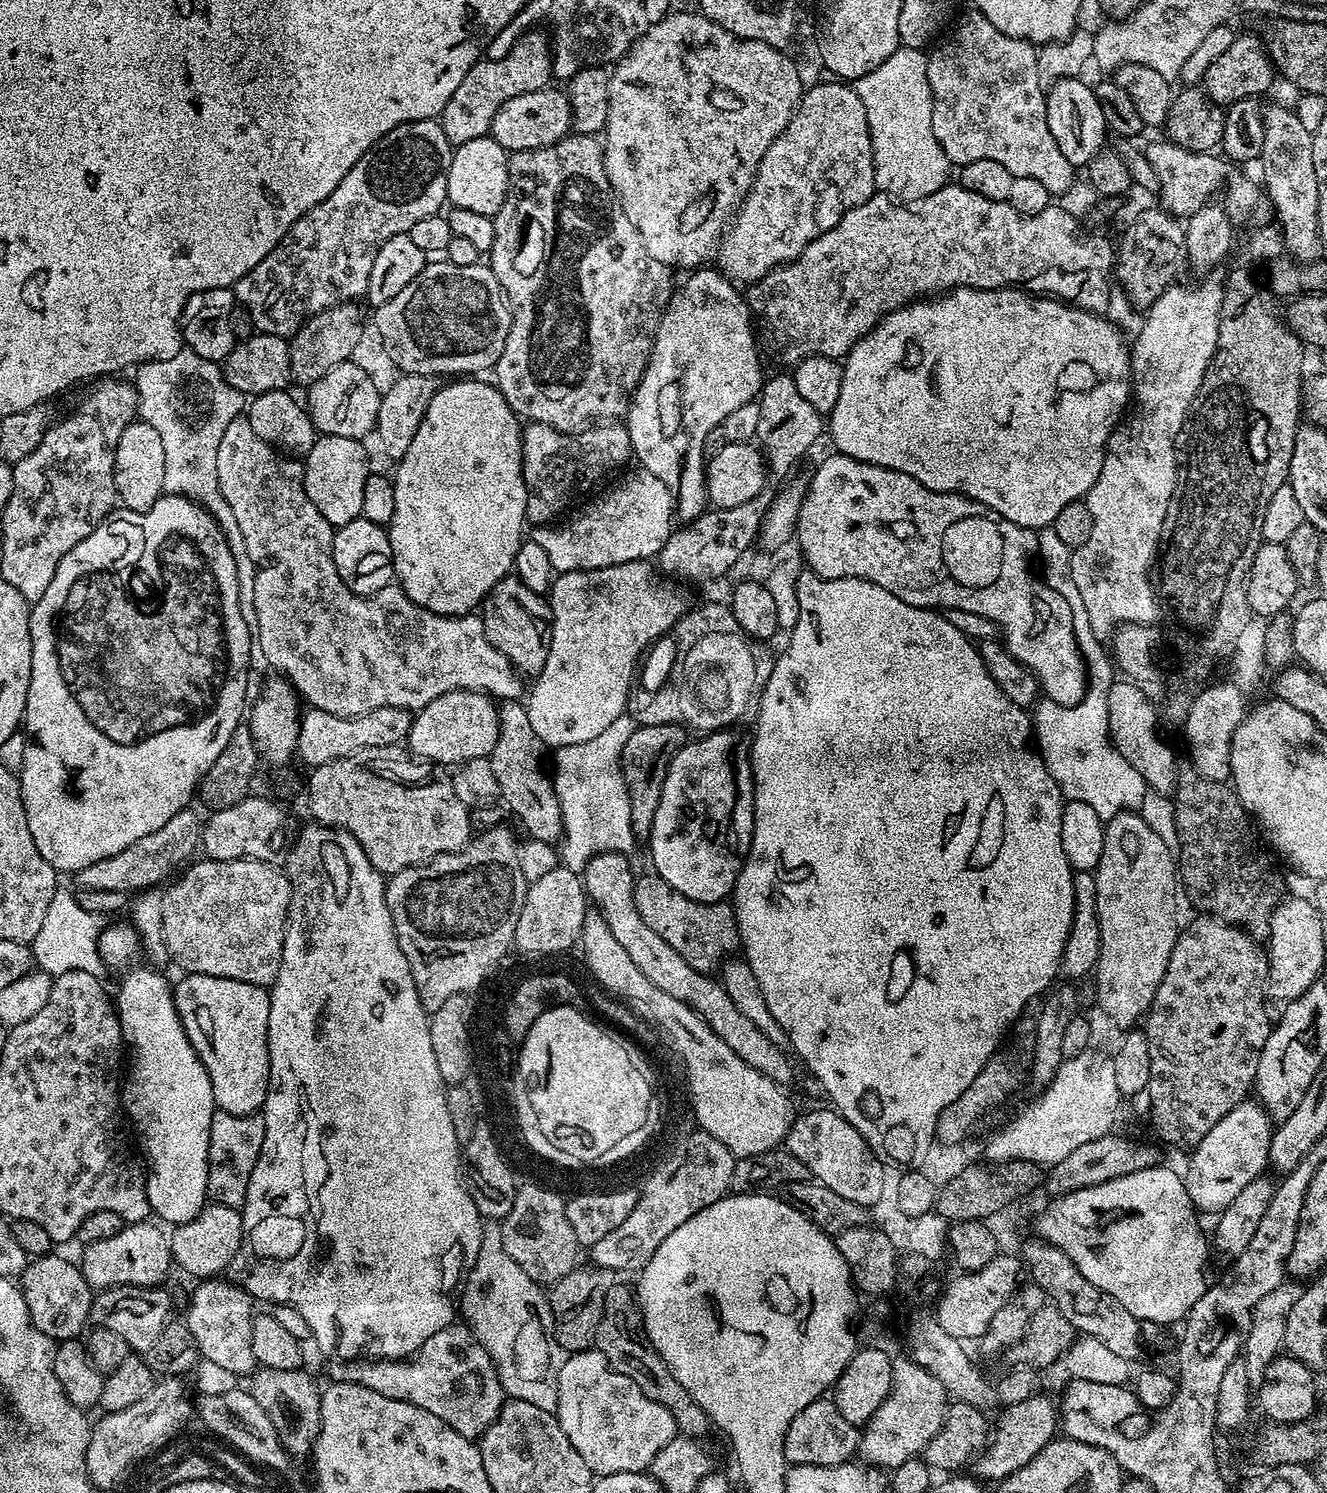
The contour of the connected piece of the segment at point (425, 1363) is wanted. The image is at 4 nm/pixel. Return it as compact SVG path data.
M463 1323L448 1324L438 1334L430 1334L426 1342L407 1360L374 1360L361 1358L332 1362L328 1372L341 1384L361 1384L386 1398L410 1402L416 1408L430 1410L434 1418L442 1418L450 1430L475 1441L498 1418L506 1399L504 1387L492 1365L490 1354Z

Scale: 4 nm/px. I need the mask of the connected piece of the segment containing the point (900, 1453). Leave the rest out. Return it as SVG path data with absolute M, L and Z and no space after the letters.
M901 1354L900 1357L897 1355L892 1362L890 1394L886 1398L886 1402L882 1402L882 1406L878 1406L876 1413L868 1419L867 1424L863 1425L860 1434L858 1452L861 1457L864 1455L863 1463L881 1470L893 1470L902 1466L907 1460L917 1459L923 1453L924 1447L938 1434L938 1430L942 1430L949 1411L950 1397L944 1388L944 1383L925 1368L914 1363L907 1355Z

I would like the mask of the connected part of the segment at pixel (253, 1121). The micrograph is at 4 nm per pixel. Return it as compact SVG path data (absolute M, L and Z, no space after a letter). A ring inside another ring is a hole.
M219 1110L212 1115L206 1174L208 1200L211 1203L243 1209L246 1190L250 1186L250 1174L254 1174L254 1166L260 1157L265 1134L263 1115L235 1116Z

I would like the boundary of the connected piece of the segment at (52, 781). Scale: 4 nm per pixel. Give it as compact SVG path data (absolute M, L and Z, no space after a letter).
M165 494L145 512L117 511L102 521L86 539L78 542L78 546L58 562L58 570L54 578L50 578L46 594L31 605L28 621L32 639L32 673L22 721L27 735L25 761L18 779L26 806L26 822L30 822L30 838L34 838L38 854L42 854L57 873L75 874L86 866L94 866L94 862L102 862L126 850L126 846L138 842L138 838L154 834L154 830L166 826L174 814L185 811L200 779L210 766L214 766L218 754L222 754L226 742L230 742L230 734L241 727L249 699L251 640L239 610L239 580L234 554L230 554L220 524L203 504L184 496Z

